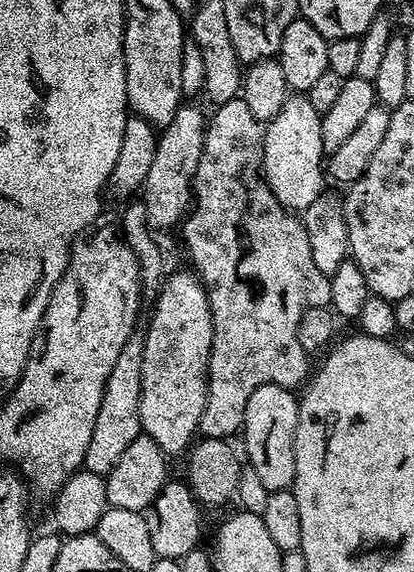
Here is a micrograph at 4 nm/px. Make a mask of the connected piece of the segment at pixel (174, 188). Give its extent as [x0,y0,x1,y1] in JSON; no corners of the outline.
[140,101,208,228]

